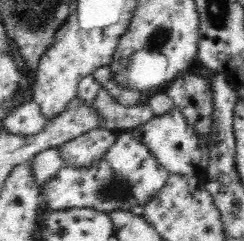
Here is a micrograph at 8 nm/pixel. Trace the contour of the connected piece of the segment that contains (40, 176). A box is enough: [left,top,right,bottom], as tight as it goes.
[28,148,67,198]

